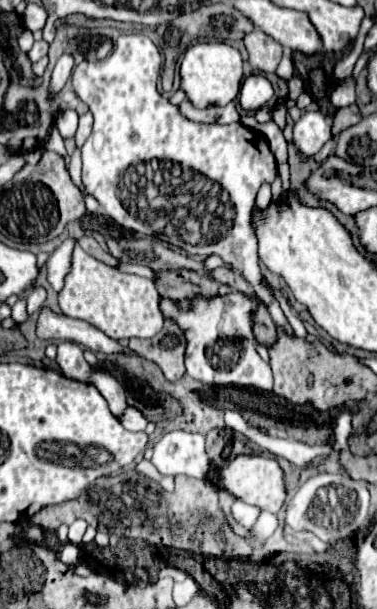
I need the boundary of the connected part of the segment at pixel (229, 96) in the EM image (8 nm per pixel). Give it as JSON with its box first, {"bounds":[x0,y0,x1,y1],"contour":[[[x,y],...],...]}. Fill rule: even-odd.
{"bounds":[181,43,243,109],"contour":[[[197,43],[187,49],[181,63],[181,89],[187,93],[189,101],[203,109],[209,105],[231,103],[241,89],[243,81],[243,59],[241,53],[227,43]]]}

